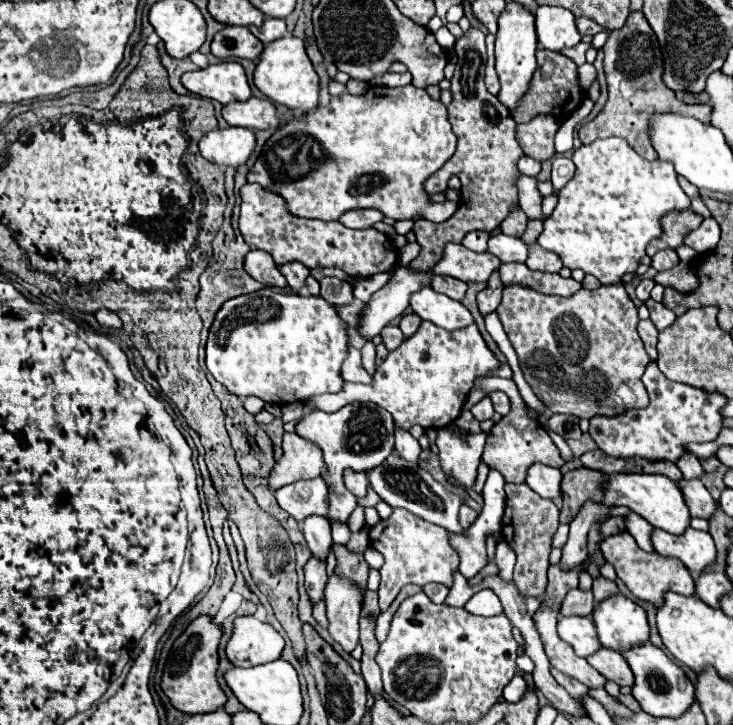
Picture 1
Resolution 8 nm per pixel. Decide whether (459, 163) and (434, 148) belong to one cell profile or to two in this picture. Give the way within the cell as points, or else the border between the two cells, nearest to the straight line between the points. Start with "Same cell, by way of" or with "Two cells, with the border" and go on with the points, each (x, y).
Two cells, with the border (427, 190), (425, 189), (426, 180), (429, 180), (429, 177), (434, 172), (437, 172), (456, 151), (457, 136), (452, 132), (447, 111)

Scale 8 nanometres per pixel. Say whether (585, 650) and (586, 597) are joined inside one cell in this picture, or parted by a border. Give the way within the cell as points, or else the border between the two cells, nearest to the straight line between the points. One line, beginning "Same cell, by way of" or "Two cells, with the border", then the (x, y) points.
Two cells, with the border (559, 615), (567, 617), (591, 616)

